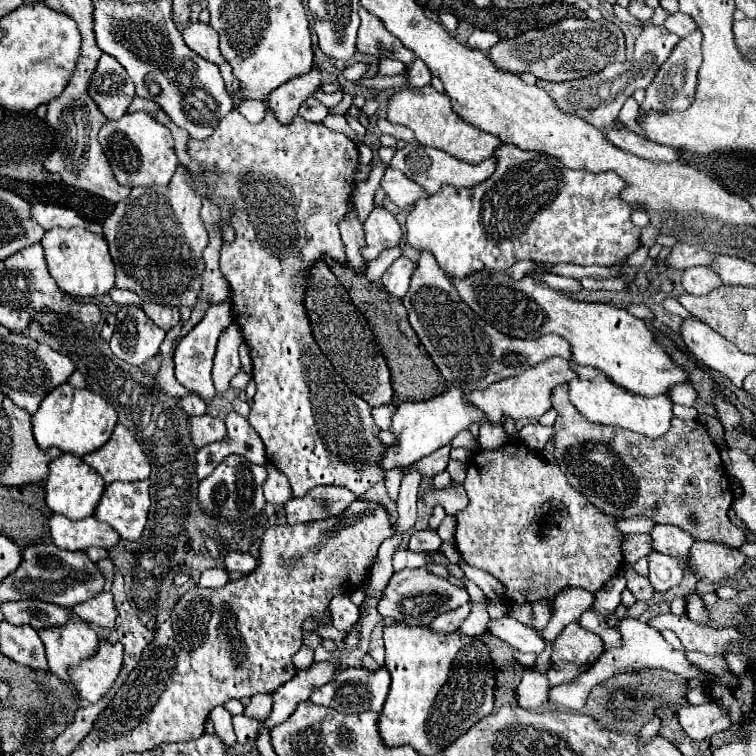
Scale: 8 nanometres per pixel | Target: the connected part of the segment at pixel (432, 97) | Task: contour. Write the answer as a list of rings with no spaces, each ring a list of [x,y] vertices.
[[[426,85],[422,89],[402,89],[398,91],[390,103],[388,103],[388,115],[386,119],[390,119],[390,123],[396,125],[404,125],[408,129],[414,131],[416,139],[422,145],[446,151],[448,155],[478,165],[480,161],[486,161],[488,157],[494,155],[494,149],[500,145],[496,135],[490,135],[466,121],[462,121],[450,107],[450,97],[444,93],[438,93],[432,85]]]

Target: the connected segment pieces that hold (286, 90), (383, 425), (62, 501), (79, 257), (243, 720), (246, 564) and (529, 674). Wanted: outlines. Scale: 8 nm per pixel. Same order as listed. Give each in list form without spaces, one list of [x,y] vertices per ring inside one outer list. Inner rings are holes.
[[[314,67],[312,71],[304,73],[302,77],[296,77],[292,81],[280,85],[278,89],[274,89],[268,99],[268,107],[276,111],[276,115],[282,123],[290,123],[292,117],[298,113],[298,107],[302,105],[302,101],[308,95],[312,95],[320,85],[322,85],[322,71]]]
[[[392,403],[390,405],[380,405],[380,407],[372,409],[372,417],[374,417],[374,421],[376,421],[376,425],[380,429],[390,429],[392,413],[396,413],[396,407]]]
[[[62,453],[48,465],[48,477],[44,481],[44,501],[52,509],[52,513],[66,515],[68,519],[84,519],[90,517],[104,493],[104,481],[98,477],[98,473],[88,467],[80,457]]]
[[[50,229],[50,231],[46,231],[46,235],[42,239],[42,247],[44,247],[44,255],[46,255],[50,275],[54,277],[56,285],[62,291],[72,293],[74,297],[98,297],[98,295],[108,293],[112,289],[112,285],[114,285],[114,265],[112,265],[112,257],[110,257],[108,243],[106,243],[104,235],[90,233],[88,229]]]
[[[236,715],[232,717],[234,721],[234,731],[236,731],[236,737],[238,741],[242,743],[244,739],[254,739],[256,737],[256,731],[258,731],[258,721],[246,717],[246,715]]]
[[[230,551],[224,557],[224,569],[226,571],[236,571],[236,573],[250,573],[256,567],[258,559],[250,553],[242,553],[242,551]]]
[[[524,669],[522,681],[516,689],[518,703],[524,709],[538,709],[548,699],[548,679],[544,673],[538,673],[536,669]]]

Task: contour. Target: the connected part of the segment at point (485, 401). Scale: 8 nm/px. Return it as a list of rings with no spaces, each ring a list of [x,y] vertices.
[[[550,357],[548,361],[542,361],[540,365],[534,365],[534,369],[526,369],[524,373],[520,373],[516,377],[502,379],[482,391],[472,391],[470,401],[486,413],[486,417],[492,425],[500,425],[504,415],[508,415],[512,419],[520,419],[520,417],[538,419],[552,407],[552,403],[550,403],[552,389],[556,389],[556,385],[564,385],[564,383],[572,381],[572,377],[576,377],[576,373],[572,371],[568,361],[564,361],[562,357]]]

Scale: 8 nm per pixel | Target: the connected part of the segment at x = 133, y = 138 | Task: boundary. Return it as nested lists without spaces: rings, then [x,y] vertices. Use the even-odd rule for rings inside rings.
[[[124,113],[120,119],[106,121],[98,133],[98,143],[108,157],[116,181],[124,187],[168,185],[176,171],[178,157],[174,151],[172,135],[148,113]]]

